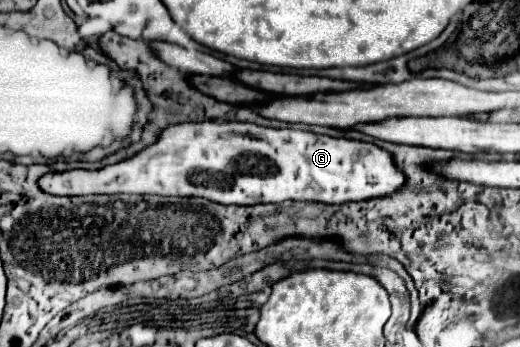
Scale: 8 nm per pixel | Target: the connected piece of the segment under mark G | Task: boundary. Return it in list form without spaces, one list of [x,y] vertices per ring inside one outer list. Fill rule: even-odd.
[[[186,122],[168,126],[156,144],[144,148],[134,158],[106,166],[102,170],[70,170],[50,172],[40,178],[40,186],[58,196],[84,194],[158,194],[158,196],[198,196],[218,204],[276,204],[284,200],[346,204],[396,194],[406,182],[404,172],[396,166],[390,152],[372,142],[330,138],[314,132],[292,128],[264,128],[246,122]]]

